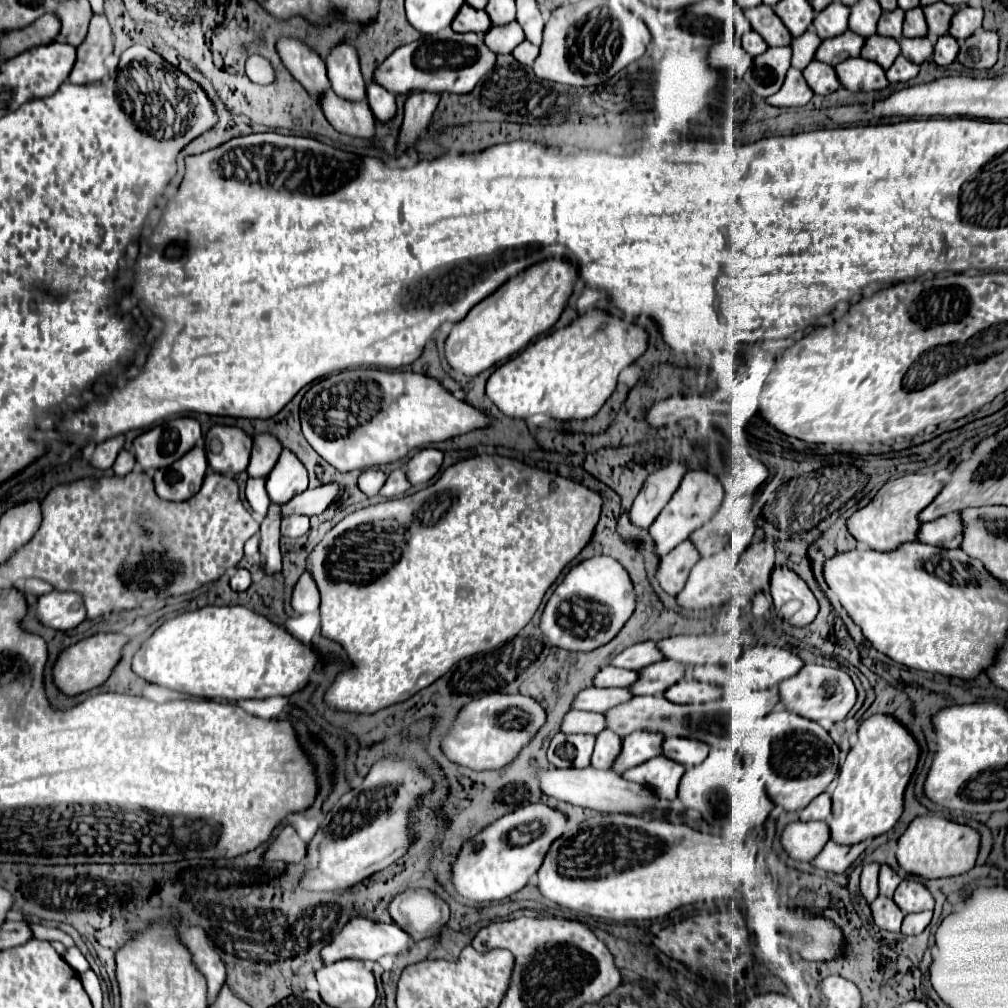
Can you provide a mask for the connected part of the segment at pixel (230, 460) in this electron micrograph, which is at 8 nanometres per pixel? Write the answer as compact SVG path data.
M212 425L206 433L206 457L216 473L240 473L250 461L252 439L238 427Z

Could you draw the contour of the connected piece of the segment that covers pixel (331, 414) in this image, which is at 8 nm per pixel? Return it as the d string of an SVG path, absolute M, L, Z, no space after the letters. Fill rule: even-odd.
M352 369L318 381L302 399L300 419L306 441L338 471L394 463L412 449L490 427L486 413L456 399L438 379L384 369Z

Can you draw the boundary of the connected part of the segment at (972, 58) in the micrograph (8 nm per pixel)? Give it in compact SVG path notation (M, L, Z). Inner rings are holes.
M978 29L960 43L958 61L970 69L990 69L998 61L998 35Z

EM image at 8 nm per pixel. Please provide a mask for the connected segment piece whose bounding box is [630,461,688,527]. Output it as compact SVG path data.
M670 461L662 469L650 473L632 505L630 511L632 523L638 527L650 527L658 513L664 509L664 505L672 499L686 471L688 465L684 461Z

